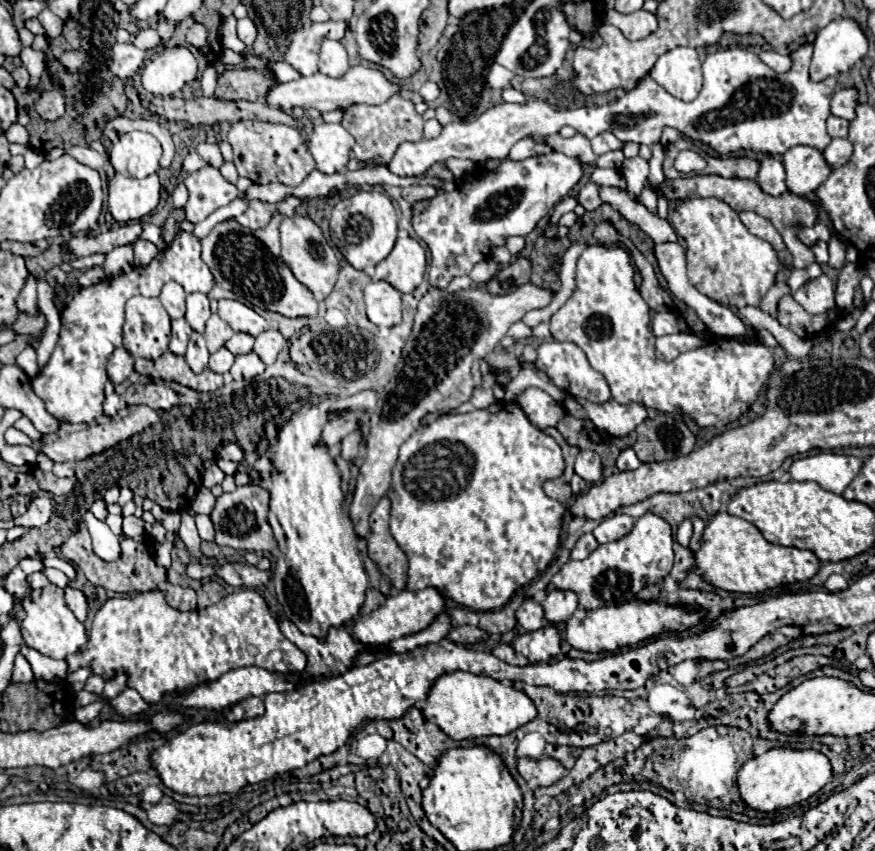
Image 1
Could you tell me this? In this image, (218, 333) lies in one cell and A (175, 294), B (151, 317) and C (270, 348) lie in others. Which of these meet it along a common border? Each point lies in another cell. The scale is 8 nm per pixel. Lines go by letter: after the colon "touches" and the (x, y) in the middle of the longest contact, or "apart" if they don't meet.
A: apart
B: apart
C: apart

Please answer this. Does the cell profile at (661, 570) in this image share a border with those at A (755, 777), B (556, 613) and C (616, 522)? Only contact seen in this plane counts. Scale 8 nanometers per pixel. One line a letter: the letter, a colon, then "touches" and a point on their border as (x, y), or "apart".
A: apart
B: touches (567, 590)
C: touches (621, 537)

